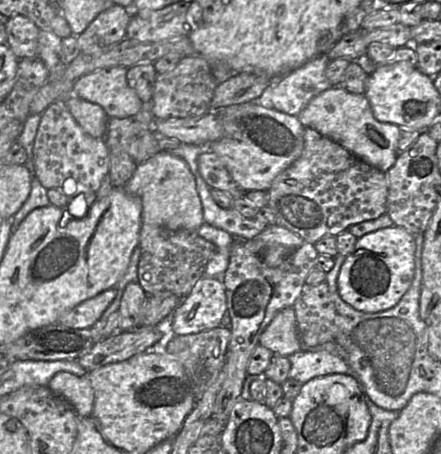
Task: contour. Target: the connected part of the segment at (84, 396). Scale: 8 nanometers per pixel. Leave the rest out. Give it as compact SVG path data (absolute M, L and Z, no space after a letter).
M59 372L48 384L50 390L68 401L80 417L90 415L94 406L94 390L86 375Z

